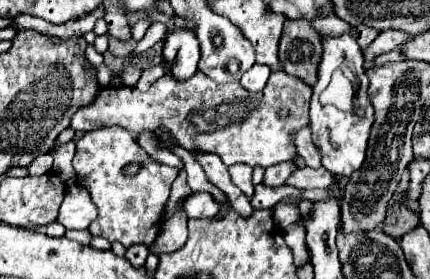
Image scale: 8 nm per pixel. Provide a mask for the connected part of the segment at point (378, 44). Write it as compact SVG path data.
M395 29L383 31L383 33L379 33L379 37L363 51L363 53L365 53L365 59L367 59L367 61L373 61L377 55L383 55L383 53L393 51L395 47L401 47L401 45L407 43L411 37L413 37L413 35L407 35L407 33L395 31Z

